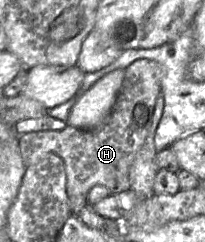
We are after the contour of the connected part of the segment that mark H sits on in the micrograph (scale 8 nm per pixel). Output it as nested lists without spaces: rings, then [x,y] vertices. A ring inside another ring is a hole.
[[[138,59],[125,68],[112,110],[99,127],[86,130],[67,124],[61,130],[32,131],[19,135],[20,153],[25,167],[38,163],[50,152],[62,158],[70,215],[77,215],[88,204],[87,193],[95,185],[105,186],[110,194],[129,190],[129,169],[152,125],[163,75],[163,68],[158,62]]]

